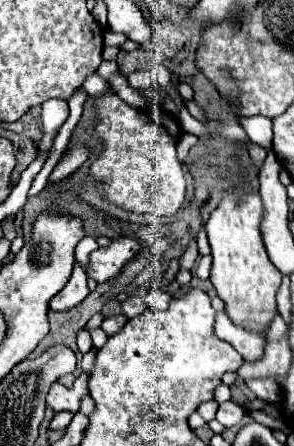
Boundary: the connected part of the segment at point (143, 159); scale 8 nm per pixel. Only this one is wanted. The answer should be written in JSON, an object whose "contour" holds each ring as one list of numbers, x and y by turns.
{"contour":[[116,94,98,98,96,110,100,118,96,134,102,138,104,150,92,164,90,172,100,182,100,194,110,202,138,214,176,214,186,194,186,178,176,156,176,144,180,138,176,118,158,106,146,112,136,110]]}

